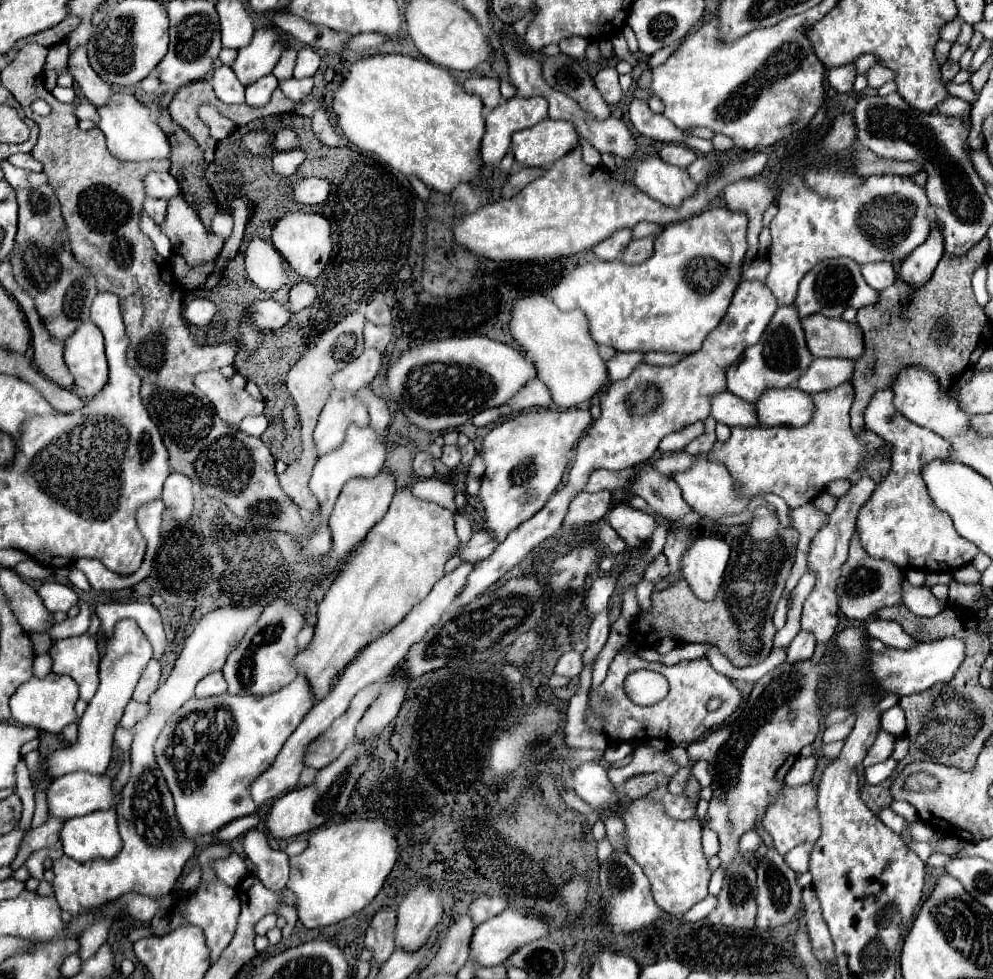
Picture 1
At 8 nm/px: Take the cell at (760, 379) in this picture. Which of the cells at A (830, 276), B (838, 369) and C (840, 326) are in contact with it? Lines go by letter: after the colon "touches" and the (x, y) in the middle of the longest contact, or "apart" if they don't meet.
A: touches (797, 310)
B: touches (805, 371)
C: touches (805, 339)

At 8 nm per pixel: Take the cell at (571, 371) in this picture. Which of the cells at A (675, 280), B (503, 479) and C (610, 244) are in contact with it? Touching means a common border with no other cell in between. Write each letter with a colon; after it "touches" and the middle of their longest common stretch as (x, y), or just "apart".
A: touches (580, 311)
B: touches (564, 408)
C: apart

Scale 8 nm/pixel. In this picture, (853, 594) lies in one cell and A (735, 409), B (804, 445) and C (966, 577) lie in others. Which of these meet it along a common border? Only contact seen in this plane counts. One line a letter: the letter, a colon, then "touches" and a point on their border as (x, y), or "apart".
A: apart
B: apart
C: apart

